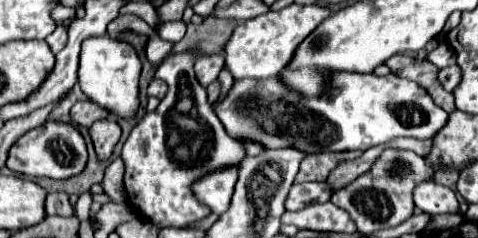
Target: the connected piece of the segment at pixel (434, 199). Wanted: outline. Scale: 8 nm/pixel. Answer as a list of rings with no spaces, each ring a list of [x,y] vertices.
[[[435,181],[419,183],[415,187],[415,205],[427,215],[457,213],[459,207],[455,191],[445,185],[437,185]]]

